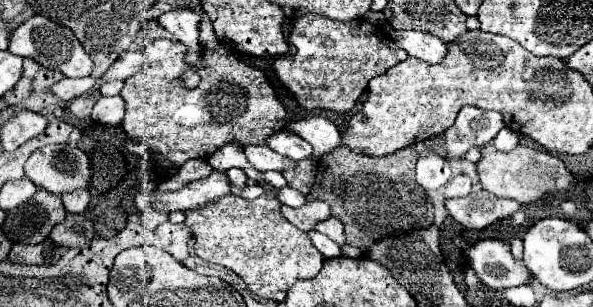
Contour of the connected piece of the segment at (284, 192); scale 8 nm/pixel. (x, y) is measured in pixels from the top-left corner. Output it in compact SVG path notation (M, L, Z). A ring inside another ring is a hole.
M289 186L281 188L281 190L277 192L277 196L279 196L279 200L281 200L283 204L293 206L293 208L303 206L303 202L305 202L305 196L303 196L299 190L293 190L293 188L289 188Z

